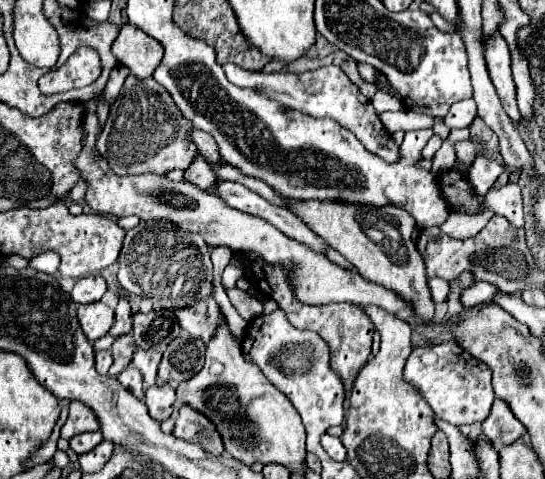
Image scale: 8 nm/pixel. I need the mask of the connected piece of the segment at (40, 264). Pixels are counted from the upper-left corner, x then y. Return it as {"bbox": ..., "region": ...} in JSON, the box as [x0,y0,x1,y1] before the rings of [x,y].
{"bbox":[29,252,59,274],"region":[[[45,252],[45,254],[31,258],[29,266],[33,266],[35,270],[41,270],[45,274],[55,274],[57,266],[59,266],[59,256],[55,252]]]}

